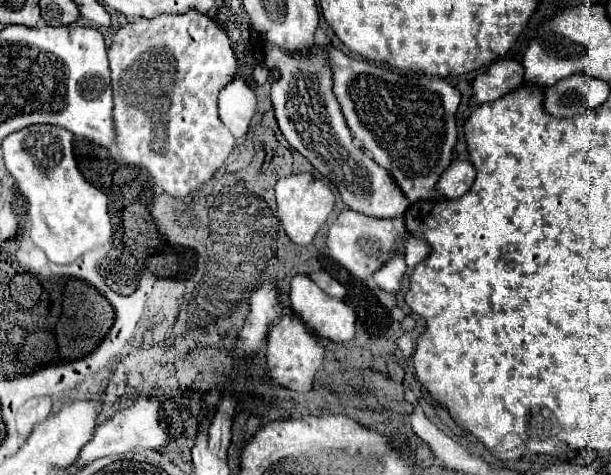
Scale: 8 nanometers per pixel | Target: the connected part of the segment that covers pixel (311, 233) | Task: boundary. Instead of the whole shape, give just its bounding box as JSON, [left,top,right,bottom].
[275,173,335,245]

